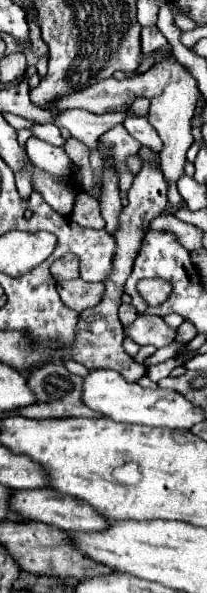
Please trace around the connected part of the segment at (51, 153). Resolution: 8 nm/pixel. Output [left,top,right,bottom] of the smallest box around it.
[25,137,73,175]

